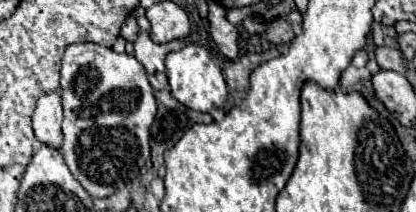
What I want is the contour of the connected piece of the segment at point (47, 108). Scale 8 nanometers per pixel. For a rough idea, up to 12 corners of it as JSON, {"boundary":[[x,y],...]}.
{"boundary":[[38,98],[32,124],[42,144],[62,146],[62,98]]}

